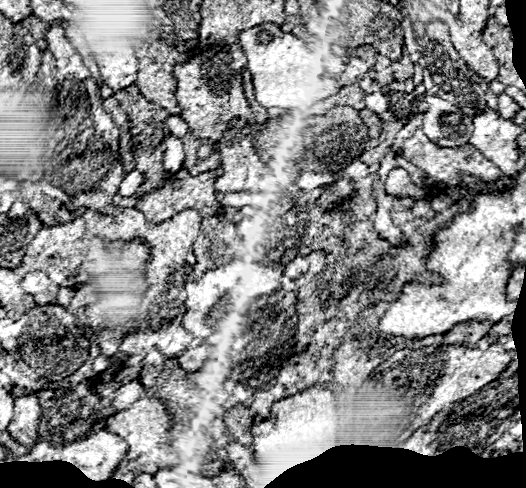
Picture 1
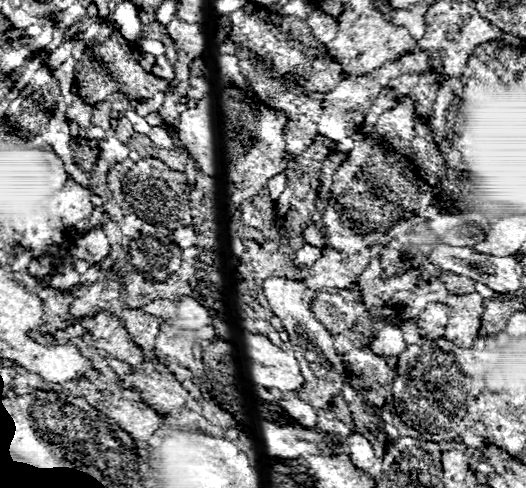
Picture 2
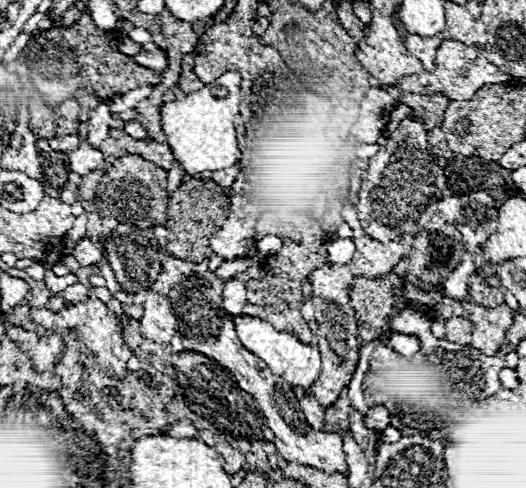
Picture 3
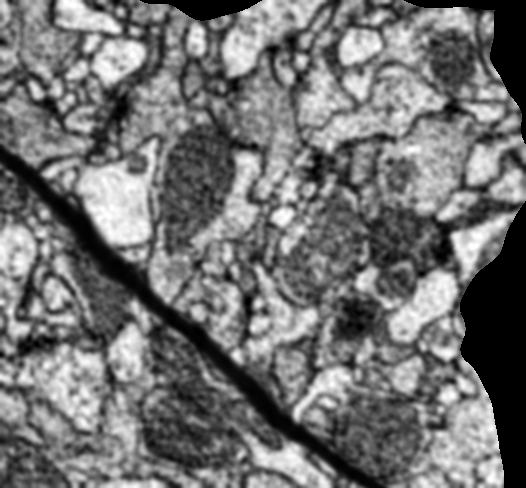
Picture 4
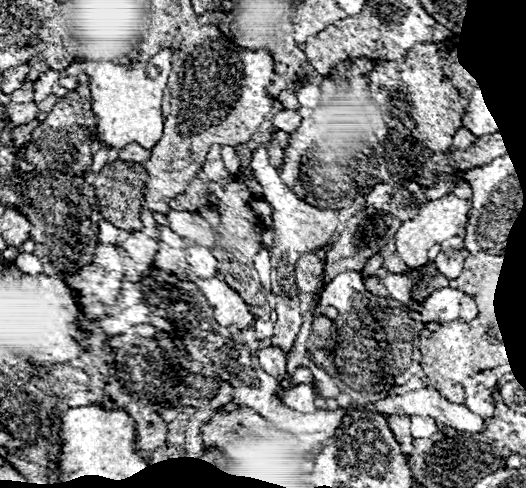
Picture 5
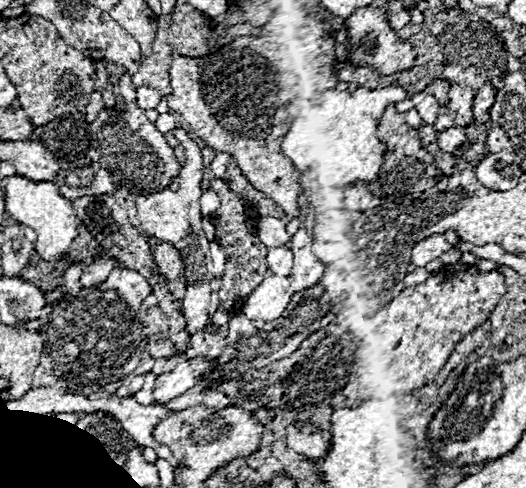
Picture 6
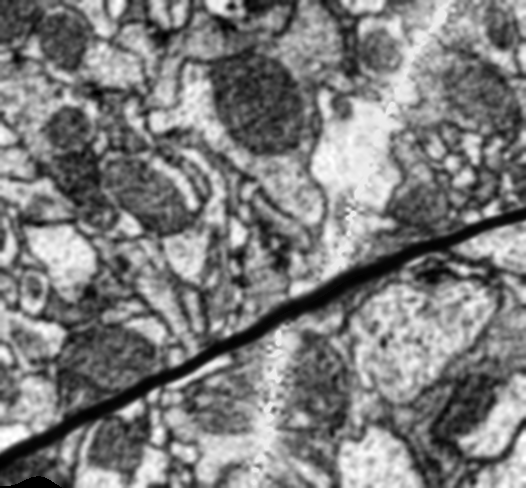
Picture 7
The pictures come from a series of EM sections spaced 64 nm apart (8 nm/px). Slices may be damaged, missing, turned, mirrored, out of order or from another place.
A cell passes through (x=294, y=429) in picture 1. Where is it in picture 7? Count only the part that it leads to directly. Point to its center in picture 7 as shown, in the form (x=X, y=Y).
(x=380, y=484)

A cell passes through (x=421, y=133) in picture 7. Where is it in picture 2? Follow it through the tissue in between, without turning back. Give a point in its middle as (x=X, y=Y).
(x=125, y=130)

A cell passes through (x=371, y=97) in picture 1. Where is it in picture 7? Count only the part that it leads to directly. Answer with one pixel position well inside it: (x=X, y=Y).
(x=466, y=178)

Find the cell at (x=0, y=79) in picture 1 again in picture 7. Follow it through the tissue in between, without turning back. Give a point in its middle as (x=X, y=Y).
(x=53, y=120)

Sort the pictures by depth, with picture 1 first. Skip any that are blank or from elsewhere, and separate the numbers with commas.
1, 2, 3, 4, 5, 6, 7

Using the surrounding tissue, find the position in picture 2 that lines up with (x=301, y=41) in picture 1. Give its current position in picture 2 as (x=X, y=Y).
(x=199, y=100)

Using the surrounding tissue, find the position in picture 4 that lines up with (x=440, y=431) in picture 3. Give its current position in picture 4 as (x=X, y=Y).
(x=389, y=480)

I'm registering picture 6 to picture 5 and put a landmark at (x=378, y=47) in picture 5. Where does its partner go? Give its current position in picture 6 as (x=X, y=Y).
(x=80, y=36)

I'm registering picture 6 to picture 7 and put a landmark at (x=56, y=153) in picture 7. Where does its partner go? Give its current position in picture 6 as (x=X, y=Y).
(x=56, y=114)

